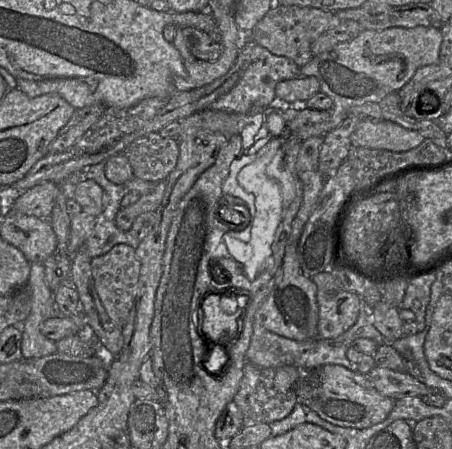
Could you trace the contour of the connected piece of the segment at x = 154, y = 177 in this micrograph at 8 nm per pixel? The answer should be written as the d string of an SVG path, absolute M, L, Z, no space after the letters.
M153 132L134 140L120 154L129 161L134 177L156 183L166 180L174 169L179 156L178 139Z

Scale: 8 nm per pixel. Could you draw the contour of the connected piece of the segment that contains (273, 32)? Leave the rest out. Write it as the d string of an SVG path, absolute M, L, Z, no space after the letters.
M275 4L250 31L250 40L271 53L293 60L301 68L313 57L311 44L324 32L337 27L341 20L335 12L301 6Z

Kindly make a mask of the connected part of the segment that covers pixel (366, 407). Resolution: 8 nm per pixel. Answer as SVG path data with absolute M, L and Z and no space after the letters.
M328 364L316 369L315 375L317 380L312 385L303 384L302 380L298 386L297 401L334 425L355 429L370 428L383 422L394 408L396 400L379 393L367 374Z

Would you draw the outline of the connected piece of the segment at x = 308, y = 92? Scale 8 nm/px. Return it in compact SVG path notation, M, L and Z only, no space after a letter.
M300 76L295 79L280 81L275 87L277 100L285 105L305 104L319 91L320 84L314 76Z

